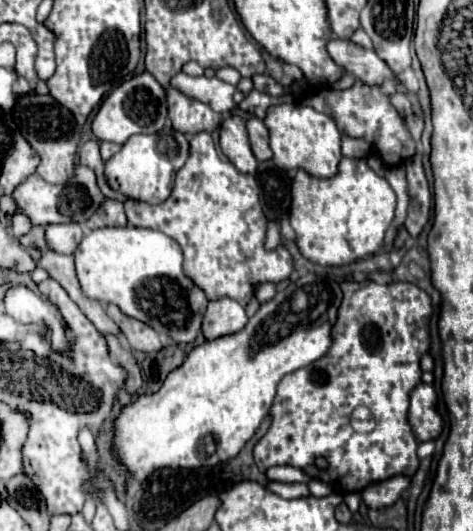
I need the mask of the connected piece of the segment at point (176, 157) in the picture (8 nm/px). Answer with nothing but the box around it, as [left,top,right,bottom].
[105,133,189,205]

